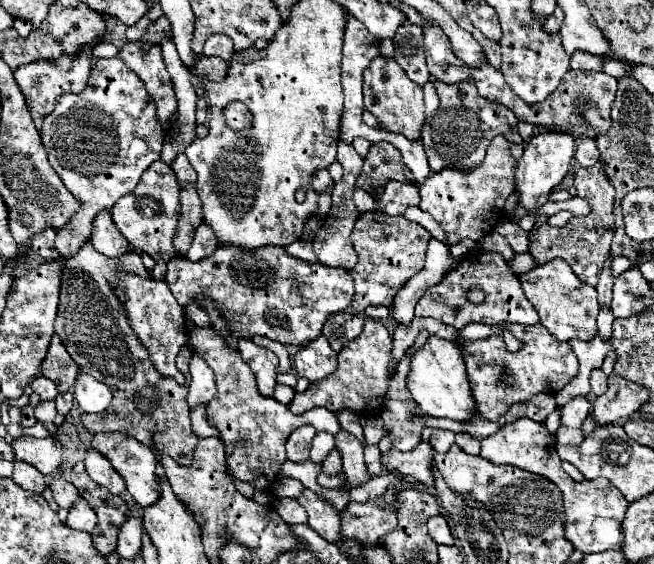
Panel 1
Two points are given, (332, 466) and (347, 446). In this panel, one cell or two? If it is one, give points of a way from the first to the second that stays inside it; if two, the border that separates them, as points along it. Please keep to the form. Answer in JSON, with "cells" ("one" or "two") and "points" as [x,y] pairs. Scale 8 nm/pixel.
{"cells":"two","points":[[335,449],[338,450],[340,456],[342,457],[343,471]]}

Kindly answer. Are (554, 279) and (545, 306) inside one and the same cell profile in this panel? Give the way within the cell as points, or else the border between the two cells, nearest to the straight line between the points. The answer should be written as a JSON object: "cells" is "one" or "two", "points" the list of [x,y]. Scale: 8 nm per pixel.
{"cells":"one","points":[[557,296]]}

